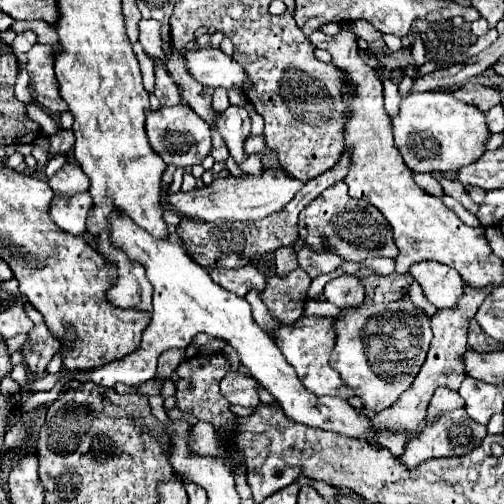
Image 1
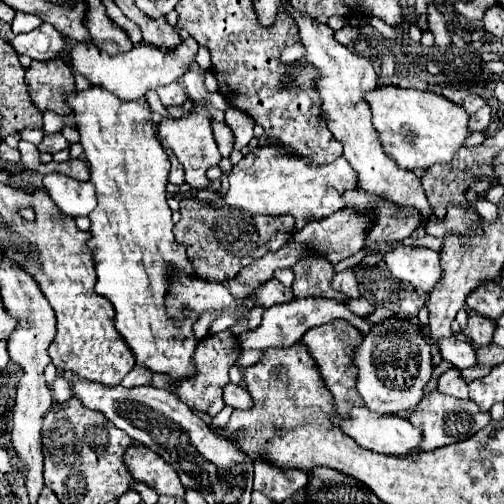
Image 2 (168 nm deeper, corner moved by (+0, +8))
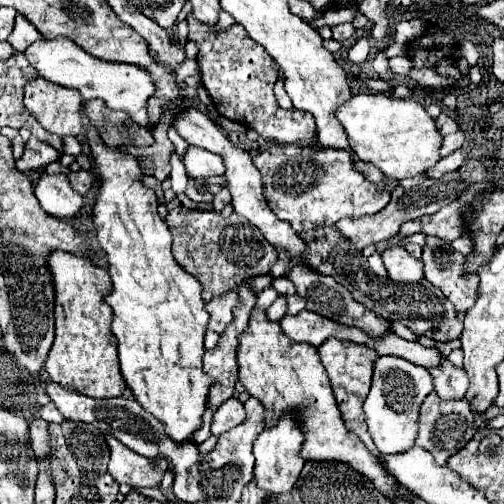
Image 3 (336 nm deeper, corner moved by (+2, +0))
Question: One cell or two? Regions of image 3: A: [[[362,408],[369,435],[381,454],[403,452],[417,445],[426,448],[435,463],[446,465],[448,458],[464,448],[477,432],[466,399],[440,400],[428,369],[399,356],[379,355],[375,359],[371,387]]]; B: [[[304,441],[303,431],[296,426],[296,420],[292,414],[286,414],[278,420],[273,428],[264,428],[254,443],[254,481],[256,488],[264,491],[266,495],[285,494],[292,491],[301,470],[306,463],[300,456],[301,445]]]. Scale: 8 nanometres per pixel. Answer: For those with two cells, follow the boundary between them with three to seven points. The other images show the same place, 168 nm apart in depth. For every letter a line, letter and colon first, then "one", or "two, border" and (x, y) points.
A: two, border (434, 391), (420, 405), (414, 440), (415, 444)
B: one

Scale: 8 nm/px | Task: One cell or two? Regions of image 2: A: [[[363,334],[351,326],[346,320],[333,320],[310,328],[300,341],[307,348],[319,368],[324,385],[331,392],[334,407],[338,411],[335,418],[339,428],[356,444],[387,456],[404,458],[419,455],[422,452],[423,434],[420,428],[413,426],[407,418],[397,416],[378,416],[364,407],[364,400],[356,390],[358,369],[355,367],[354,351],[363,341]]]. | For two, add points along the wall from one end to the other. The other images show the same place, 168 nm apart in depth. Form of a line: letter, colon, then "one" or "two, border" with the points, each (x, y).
A: two, border (363, 407), (355, 406), (349, 416), (338, 416)

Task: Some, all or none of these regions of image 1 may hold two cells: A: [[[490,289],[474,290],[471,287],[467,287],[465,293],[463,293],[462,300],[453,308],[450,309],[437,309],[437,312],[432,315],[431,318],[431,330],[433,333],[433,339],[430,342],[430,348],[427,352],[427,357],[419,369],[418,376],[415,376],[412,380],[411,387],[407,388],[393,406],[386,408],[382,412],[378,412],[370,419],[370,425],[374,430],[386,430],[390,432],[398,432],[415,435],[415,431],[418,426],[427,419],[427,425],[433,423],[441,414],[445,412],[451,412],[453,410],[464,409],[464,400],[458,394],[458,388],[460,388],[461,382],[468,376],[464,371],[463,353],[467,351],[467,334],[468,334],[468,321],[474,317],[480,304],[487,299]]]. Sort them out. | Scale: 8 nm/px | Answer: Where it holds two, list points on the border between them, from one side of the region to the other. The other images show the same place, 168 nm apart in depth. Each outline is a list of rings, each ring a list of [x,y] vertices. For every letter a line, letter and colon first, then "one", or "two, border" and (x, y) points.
A: two, border (457, 391), (447, 386), (437, 387), (426, 405), (426, 417)

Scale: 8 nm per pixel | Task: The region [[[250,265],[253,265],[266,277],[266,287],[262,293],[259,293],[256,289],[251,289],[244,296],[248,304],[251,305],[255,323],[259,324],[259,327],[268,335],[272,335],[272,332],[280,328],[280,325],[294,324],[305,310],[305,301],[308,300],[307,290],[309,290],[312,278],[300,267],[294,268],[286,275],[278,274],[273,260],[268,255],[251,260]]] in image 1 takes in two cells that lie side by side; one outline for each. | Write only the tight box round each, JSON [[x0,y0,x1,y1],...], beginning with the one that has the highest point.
[[250,255,312,325],[244,289,280,335]]

